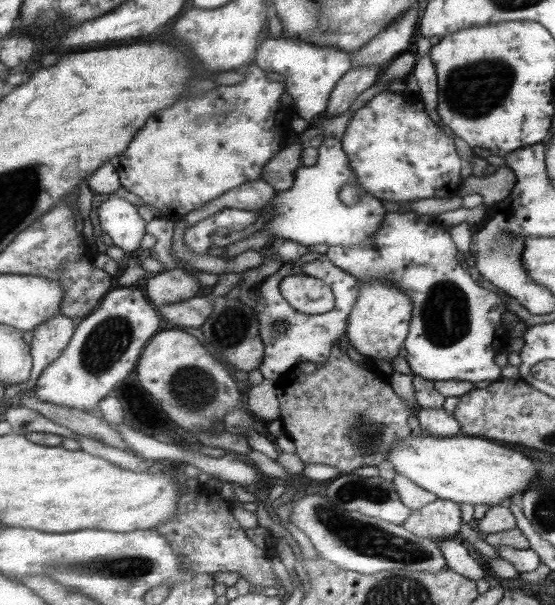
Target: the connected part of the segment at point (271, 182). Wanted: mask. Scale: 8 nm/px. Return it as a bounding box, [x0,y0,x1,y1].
[260,139,302,191]

